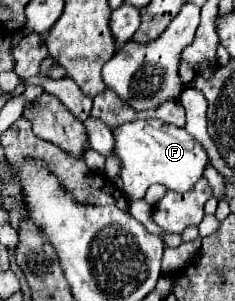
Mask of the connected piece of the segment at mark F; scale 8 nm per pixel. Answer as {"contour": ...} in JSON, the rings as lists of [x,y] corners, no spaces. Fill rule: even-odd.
{"contour":[[[148,119],[148,121],[132,121],[116,127],[112,131],[114,135],[114,153],[122,159],[122,181],[124,181],[124,195],[128,201],[144,199],[144,193],[150,185],[160,183],[172,191],[190,191],[198,179],[202,177],[208,155],[202,149],[202,145],[192,139],[192,135],[186,133],[186,129],[172,127],[168,123],[160,123],[160,119]]]}

